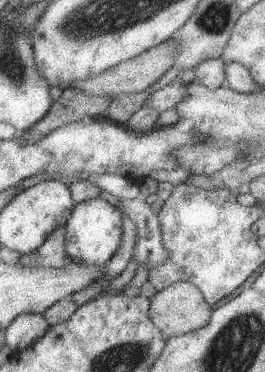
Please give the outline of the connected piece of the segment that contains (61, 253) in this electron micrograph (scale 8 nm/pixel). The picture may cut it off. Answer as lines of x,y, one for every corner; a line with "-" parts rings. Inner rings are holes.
65,224
55,227
39,248
21,254
18,262
26,267
63,268
69,262
64,249
65,231

